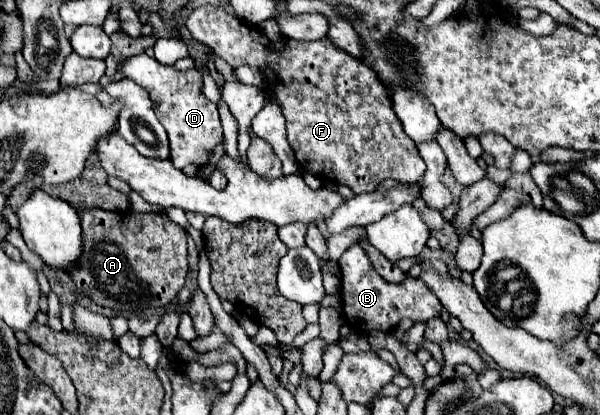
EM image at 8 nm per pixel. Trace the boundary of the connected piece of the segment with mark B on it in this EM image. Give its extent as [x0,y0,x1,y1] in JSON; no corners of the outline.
[339,244,441,334]

